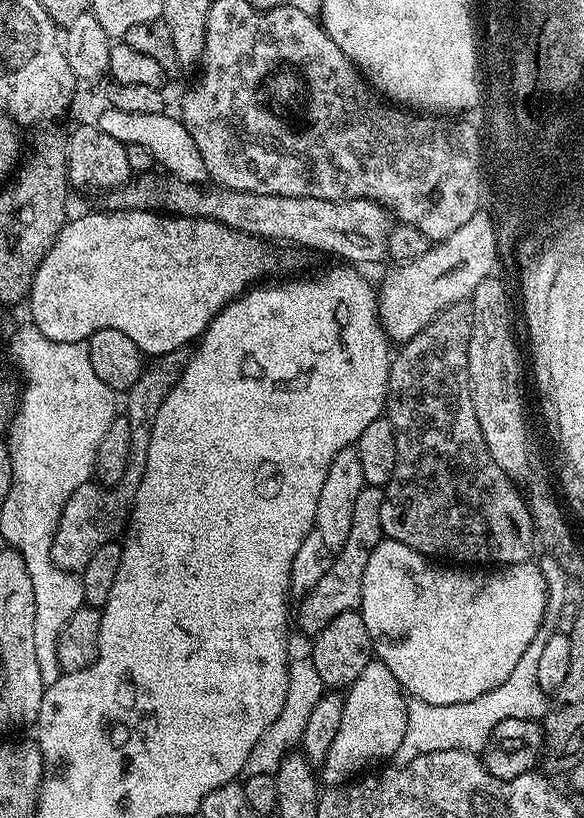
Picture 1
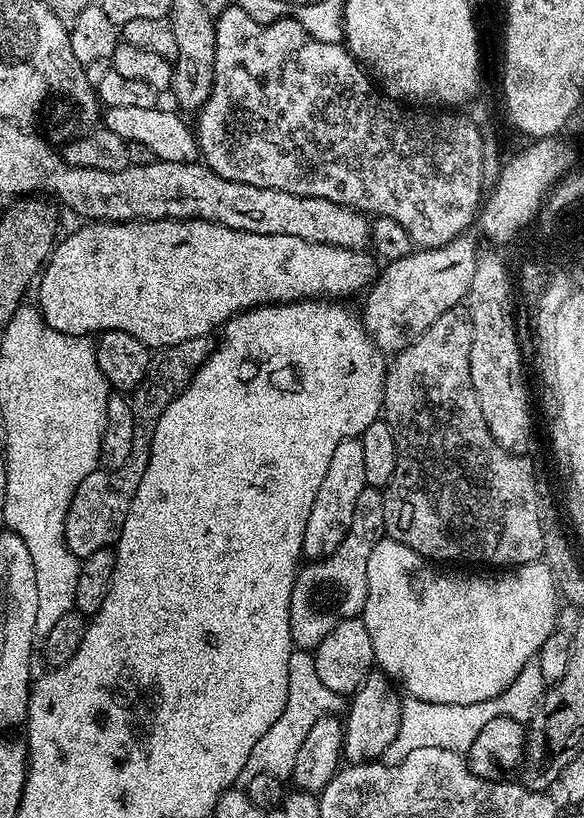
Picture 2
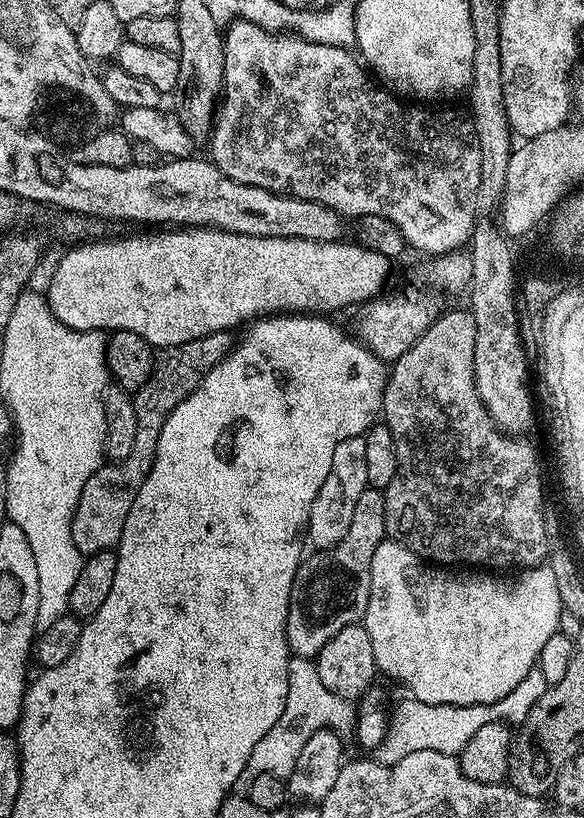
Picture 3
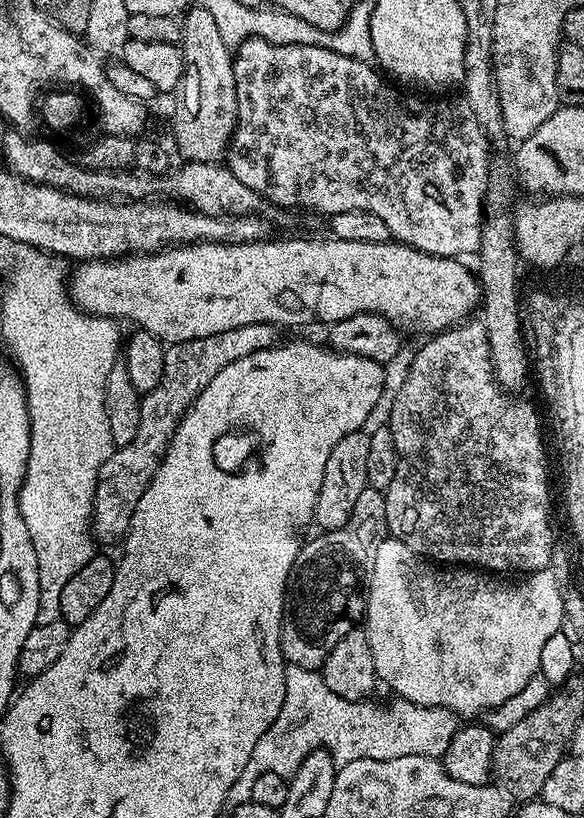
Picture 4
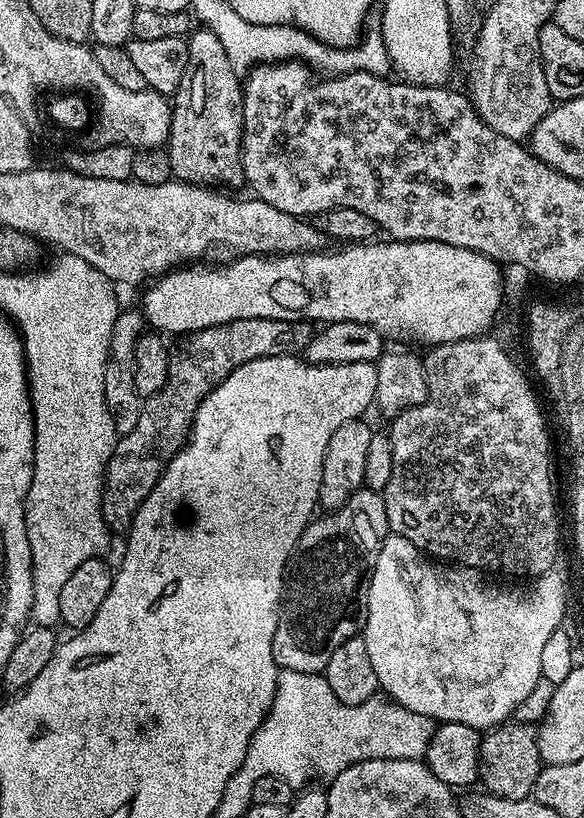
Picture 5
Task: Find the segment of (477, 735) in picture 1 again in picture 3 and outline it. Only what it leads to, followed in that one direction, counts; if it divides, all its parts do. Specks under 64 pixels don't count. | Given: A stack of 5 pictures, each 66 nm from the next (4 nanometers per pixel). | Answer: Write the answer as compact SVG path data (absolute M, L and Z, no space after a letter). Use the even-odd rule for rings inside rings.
M535 667L506 694L506 698L498 698L493 704L475 704L474 706L454 706L453 704L431 704L421 700L405 698L396 709L391 709L388 717L388 728L384 737L374 748L374 758L380 764L393 764L406 754L418 754L418 750L438 750L438 754L459 757L460 751L474 738L475 732L487 724L507 724L519 726L530 714L534 702L546 694L548 683L542 678L542 670Z

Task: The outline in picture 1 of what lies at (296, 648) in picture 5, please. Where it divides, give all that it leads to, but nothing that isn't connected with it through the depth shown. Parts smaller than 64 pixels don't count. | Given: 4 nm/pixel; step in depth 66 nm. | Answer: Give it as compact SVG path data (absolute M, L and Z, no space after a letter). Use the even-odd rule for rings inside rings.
M365 486L354 501L354 522L350 522L350 538L346 538L346 546L334 558L330 570L318 578L318 586L307 592L299 601L300 628L309 634L322 631L338 614L357 611L362 598L362 574L366 570L366 562L370 562L370 554L374 554L374 546L385 539L382 530L382 498L383 488Z

